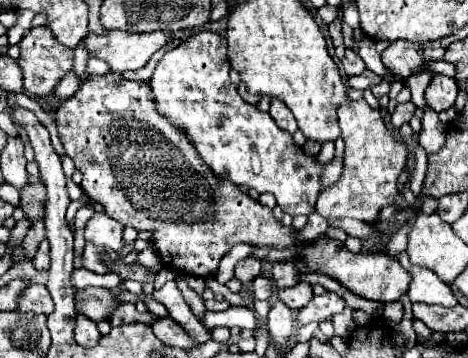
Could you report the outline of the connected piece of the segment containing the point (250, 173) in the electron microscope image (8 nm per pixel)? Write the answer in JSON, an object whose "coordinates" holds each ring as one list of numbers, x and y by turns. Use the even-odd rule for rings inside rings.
{"coordinates":[[196,30,186,44,164,54,150,86,158,110,188,132,202,160,206,160,218,176,230,178,238,186,254,188,260,194,274,194,284,214,312,214,324,166,294,146,292,136,280,130,266,112,246,104,228,74,230,60,226,56,226,40,216,32],[242,138,248,138,248,142,242,142]]}

